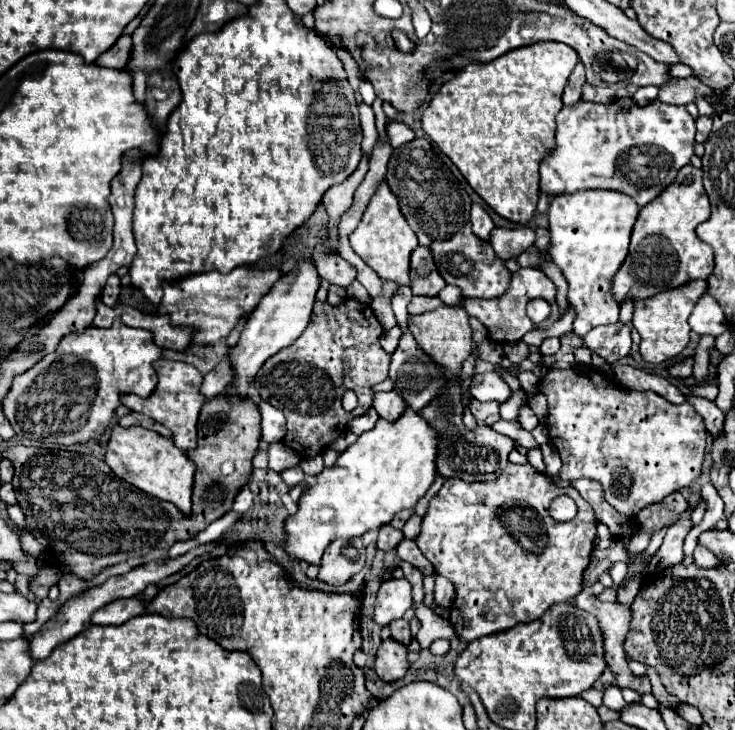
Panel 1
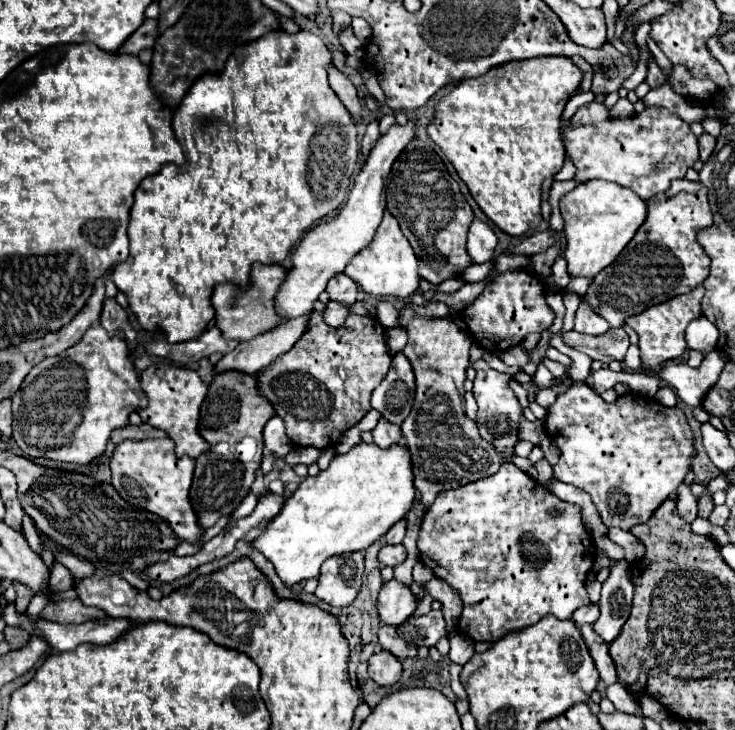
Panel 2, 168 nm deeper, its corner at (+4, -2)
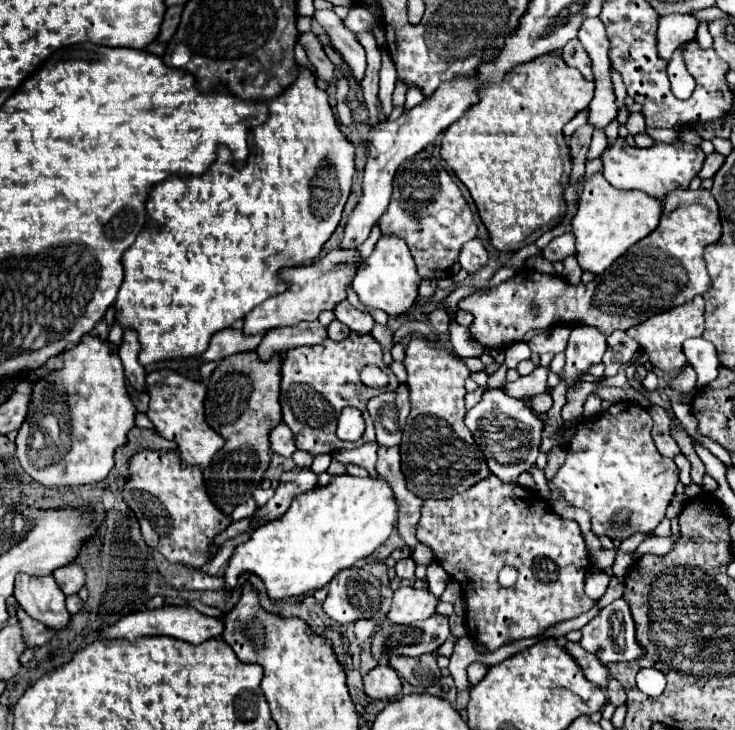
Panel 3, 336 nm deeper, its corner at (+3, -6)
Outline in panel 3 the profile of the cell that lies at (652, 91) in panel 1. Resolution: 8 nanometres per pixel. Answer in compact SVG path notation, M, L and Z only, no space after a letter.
M647 128L646 132L656 142L673 144L678 139L673 129L660 129L658 132L657 129Z

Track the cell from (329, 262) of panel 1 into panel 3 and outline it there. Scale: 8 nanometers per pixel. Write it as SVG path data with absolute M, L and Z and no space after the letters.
M343 300L341 304L337 304L335 308L335 316L339 322L343 322L351 332L357 332L361 336L367 336L373 332L375 320L371 314L361 312L359 308L353 308L347 300Z

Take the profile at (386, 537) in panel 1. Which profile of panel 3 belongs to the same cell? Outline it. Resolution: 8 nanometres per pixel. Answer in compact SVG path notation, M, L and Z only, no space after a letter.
M405 558L405 560L399 560L395 564L395 572L401 580L413 580L415 578L415 562L413 558Z

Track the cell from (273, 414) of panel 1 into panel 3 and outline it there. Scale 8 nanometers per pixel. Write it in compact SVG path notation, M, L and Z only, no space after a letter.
M281 422L277 428L273 428L273 432L271 432L271 450L275 454L285 456L285 458L291 458L291 454L297 450L295 448L295 436L289 430L287 424Z

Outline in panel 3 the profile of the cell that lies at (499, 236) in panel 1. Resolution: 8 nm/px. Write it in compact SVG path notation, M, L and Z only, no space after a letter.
M565 232L563 236L557 236L549 242L549 246L543 250L543 258L549 262L563 262L569 256L575 256L575 236L571 232Z

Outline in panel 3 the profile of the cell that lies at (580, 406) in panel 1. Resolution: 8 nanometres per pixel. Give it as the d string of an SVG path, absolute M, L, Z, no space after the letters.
M631 400L605 410L599 418L577 424L577 434L567 446L567 460L555 474L553 484L569 506L583 508L591 516L591 530L623 542L637 532L651 532L665 518L679 470L673 458L657 452L651 438L649 412Z

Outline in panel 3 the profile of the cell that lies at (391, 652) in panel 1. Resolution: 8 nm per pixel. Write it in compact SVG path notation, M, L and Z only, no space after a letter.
M379 664L363 678L363 686L365 694L373 700L393 698L401 690L401 678L389 668L389 664Z

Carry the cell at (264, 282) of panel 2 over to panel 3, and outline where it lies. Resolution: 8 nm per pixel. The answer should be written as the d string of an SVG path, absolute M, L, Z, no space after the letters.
M335 248L311 266L287 268L283 272L283 278L291 284L291 288L283 294L271 296L269 300L265 300L257 308L253 308L245 316L243 332L245 334L259 334L259 332L267 332L269 328L277 328L277 326L295 326L301 320L309 320L309 322L317 320L323 310L335 310L335 306L347 298L347 288L355 276L359 264L361 264L359 250Z

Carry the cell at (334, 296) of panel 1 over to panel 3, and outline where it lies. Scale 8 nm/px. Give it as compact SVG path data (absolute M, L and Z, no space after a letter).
M319 320L315 322L301 322L297 326L273 328L263 336L263 342L257 348L257 354L263 362L271 360L277 354L285 354L295 346L305 344L321 344L327 338L327 328L321 326Z

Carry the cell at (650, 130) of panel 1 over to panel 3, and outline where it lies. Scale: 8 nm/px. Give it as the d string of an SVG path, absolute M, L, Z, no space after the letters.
M617 138L613 146L609 146L603 154L603 176L607 182L619 190L641 190L649 196L663 198L667 192L677 188L689 188L689 182L699 174L705 154L701 148L677 142L675 146L655 144L653 148L633 148L623 138Z

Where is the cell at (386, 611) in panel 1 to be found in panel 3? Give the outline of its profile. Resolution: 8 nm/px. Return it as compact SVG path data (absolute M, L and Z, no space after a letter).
M401 586L395 590L391 610L387 618L393 624L411 624L417 620L425 620L435 614L437 598L429 590L417 590L413 586Z

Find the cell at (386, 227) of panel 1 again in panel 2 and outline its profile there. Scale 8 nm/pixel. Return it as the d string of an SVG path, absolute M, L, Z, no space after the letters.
M388 210L384 212L382 224L378 226L372 242L348 262L348 268L344 272L378 300L408 298L418 290L418 280L420 280L416 254L412 252L412 246L408 244L408 238L402 234L400 226L396 224L396 218Z

